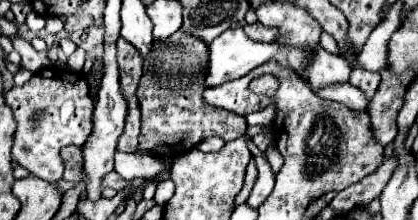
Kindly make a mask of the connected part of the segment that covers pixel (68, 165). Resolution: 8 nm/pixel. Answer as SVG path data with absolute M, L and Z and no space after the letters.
M77 146L63 148L63 150L61 150L61 158L63 158L63 164L65 164L63 180L79 182L79 180L81 180L81 164L83 164L81 148L77 148Z

